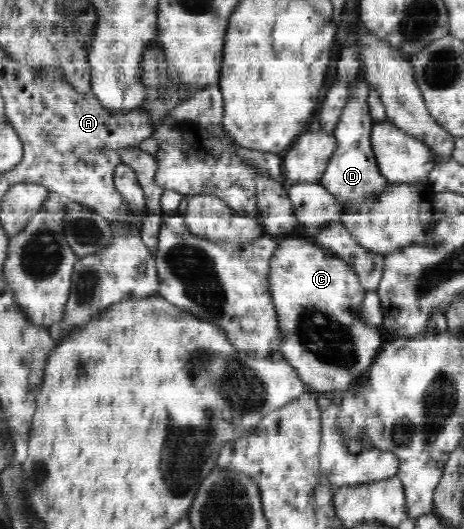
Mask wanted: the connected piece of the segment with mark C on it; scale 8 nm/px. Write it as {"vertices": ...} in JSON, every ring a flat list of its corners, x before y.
{"vertices":[[311,239,278,240,268,287,280,325,280,354,299,374,306,390,344,392,363,380,386,343,383,330,367,324,360,306,367,290,354,269]]}

